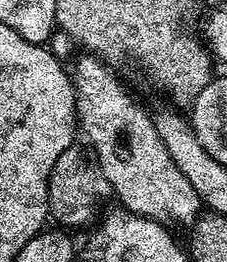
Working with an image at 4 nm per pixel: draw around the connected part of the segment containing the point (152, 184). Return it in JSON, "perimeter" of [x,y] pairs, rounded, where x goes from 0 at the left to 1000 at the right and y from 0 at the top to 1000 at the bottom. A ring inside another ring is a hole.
{"perimeter":[[[357,198],[317,260],[322,340],[339,466],[366,519],[392,531],[419,622],[449,641],[454,672],[485,698],[485,725],[529,790],[692,840],[705,855],[841,863],[890,821],[894,782],[877,740],[718,557],[700,496],[683,496],[674,443],[604,401],[604,382],[533,324],[493,279],[493,256],[410,202]]]}

